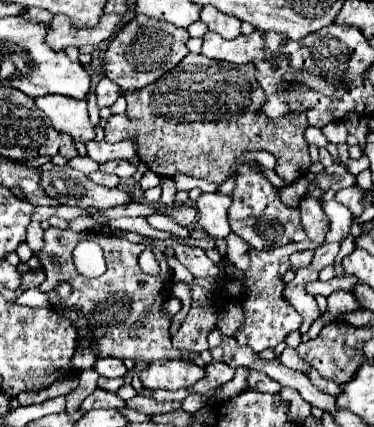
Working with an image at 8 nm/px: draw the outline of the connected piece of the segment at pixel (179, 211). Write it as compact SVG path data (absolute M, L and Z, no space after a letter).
M169 207L167 213L169 213L169 215L175 219L175 223L179 223L181 227L193 225L193 223L195 223L195 215L197 215L197 211L193 211L193 207Z

